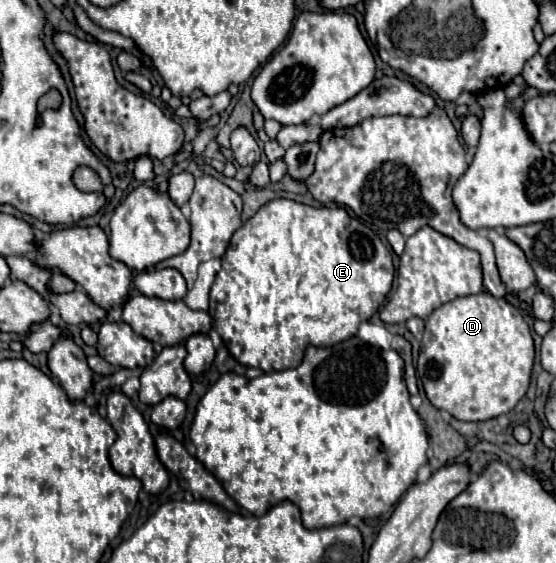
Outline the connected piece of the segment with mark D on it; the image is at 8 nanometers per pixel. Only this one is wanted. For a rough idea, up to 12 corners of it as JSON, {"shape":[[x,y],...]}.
{"shape":[[491,294],[441,304],[417,376],[457,420],[511,412],[535,348]]}

